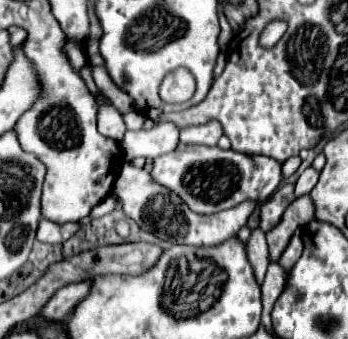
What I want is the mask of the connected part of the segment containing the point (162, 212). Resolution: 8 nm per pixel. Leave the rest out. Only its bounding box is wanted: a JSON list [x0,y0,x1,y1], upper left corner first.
[113,165,255,247]

